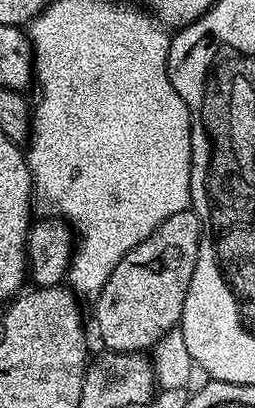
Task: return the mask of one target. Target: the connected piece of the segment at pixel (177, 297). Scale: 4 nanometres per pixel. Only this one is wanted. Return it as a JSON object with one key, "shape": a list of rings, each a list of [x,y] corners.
{"shape":[[[190,208],[182,209],[177,215],[169,215],[165,223],[161,223],[133,251],[129,251],[113,267],[103,290],[94,298],[95,325],[99,328],[99,337],[103,340],[103,349],[112,353],[137,353],[154,347],[172,328],[178,326],[183,319],[183,308],[189,291],[189,283],[193,279],[193,271],[197,267],[199,244],[203,238],[203,224]]]}

